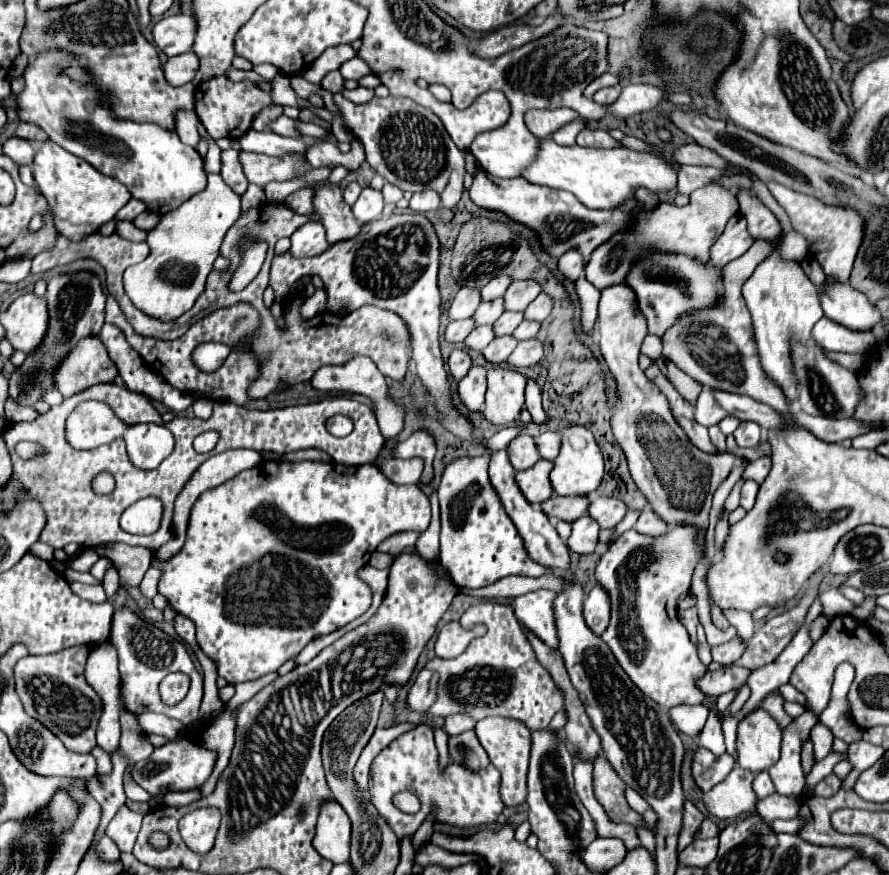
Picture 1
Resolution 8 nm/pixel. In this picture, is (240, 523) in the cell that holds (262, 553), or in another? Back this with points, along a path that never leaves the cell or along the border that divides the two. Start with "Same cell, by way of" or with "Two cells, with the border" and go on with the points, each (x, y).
Same cell, by way of (247, 540)

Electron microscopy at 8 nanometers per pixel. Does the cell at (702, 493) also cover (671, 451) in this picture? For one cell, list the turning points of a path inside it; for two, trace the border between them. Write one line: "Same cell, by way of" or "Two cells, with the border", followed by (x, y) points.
Same cell, by way of (679, 477)

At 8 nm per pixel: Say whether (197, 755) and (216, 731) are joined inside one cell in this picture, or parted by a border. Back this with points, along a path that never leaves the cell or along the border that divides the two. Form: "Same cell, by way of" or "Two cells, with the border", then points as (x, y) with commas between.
Two cells, with the border (199, 789), (206, 782), (206, 779), (209, 779), (211, 777), (216, 762), (216, 752), (206, 749), (206, 746), (203, 746), (201, 742)

